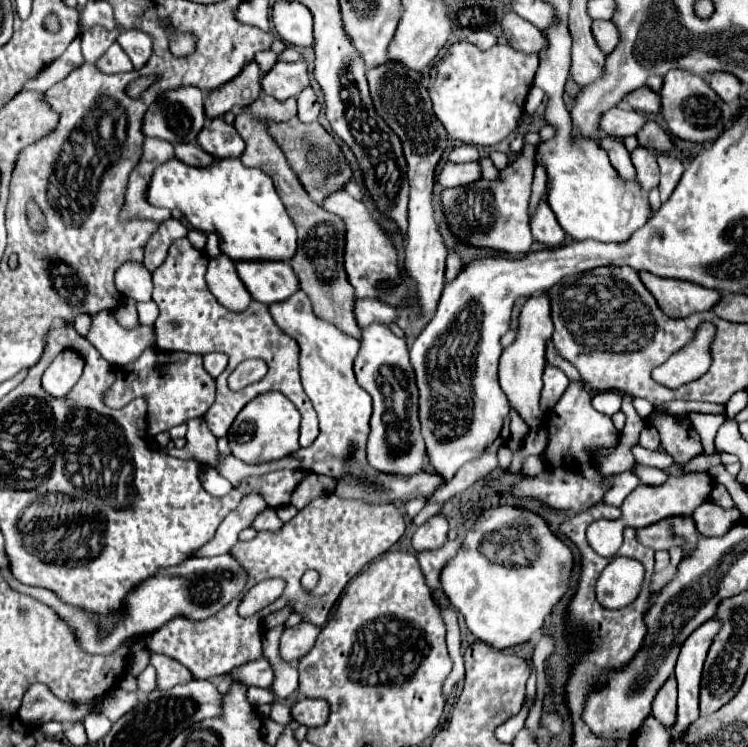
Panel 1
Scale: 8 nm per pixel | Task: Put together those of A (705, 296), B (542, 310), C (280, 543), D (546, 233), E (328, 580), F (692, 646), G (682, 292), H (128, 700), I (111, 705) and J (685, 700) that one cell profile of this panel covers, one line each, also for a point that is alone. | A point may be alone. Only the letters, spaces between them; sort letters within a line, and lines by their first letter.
A G
B
C E
D
F J
H I

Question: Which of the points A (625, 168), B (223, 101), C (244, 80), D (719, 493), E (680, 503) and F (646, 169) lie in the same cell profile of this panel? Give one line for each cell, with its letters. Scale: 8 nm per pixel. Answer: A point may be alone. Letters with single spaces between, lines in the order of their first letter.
A
B C
D
E
F

